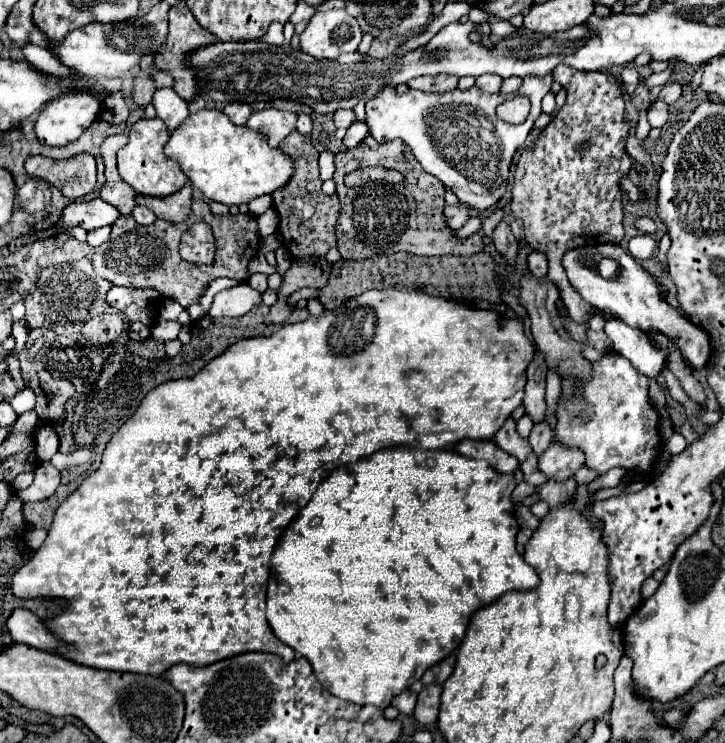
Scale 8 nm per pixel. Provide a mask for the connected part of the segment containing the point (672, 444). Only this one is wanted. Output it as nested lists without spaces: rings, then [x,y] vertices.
[[[674,432],[672,436],[670,436],[670,440],[666,442],[666,448],[670,450],[670,454],[680,454],[684,448],[686,448],[686,438],[682,436],[682,434],[678,434],[678,432]]]

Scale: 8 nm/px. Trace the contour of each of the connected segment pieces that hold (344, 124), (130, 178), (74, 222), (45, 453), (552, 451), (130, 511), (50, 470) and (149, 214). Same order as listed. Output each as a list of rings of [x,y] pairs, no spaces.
[[[336,110],[334,112],[334,124],[336,128],[348,128],[356,120],[356,114],[352,110]]]
[[[160,118],[154,120],[138,120],[130,132],[128,132],[128,144],[118,150],[118,172],[120,178],[130,184],[138,194],[144,196],[156,196],[156,198],[166,198],[168,194],[174,194],[176,190],[182,190],[188,184],[188,178],[180,170],[180,166],[164,156],[164,144],[168,142],[170,132],[160,122]]]
[[[96,198],[90,202],[70,202],[62,210],[58,224],[70,224],[70,226],[80,226],[84,230],[94,230],[114,224],[118,216],[120,214],[114,206]]]
[[[50,425],[38,428],[35,441],[38,462],[49,461],[59,449],[59,438]]]
[[[554,442],[542,454],[538,466],[548,478],[552,478],[556,482],[564,482],[564,480],[576,476],[576,472],[584,466],[584,454],[580,450],[568,450],[562,444]]]
[[[396,286],[392,290],[368,290],[362,296],[352,298],[336,312],[288,324],[272,336],[238,340],[224,354],[210,360],[196,376],[156,386],[156,390],[152,390],[152,394],[148,394],[138,406],[136,414],[120,426],[102,454],[100,468],[60,504],[46,542],[36,550],[32,560],[14,574],[12,580],[12,592],[18,598],[44,596],[68,600],[64,614],[56,616],[54,622],[48,622],[48,628],[70,644],[70,648],[58,650],[62,656],[92,668],[152,676],[162,676],[166,668],[180,662],[190,666],[208,666],[242,652],[272,652],[282,656],[284,662],[292,662],[294,650],[274,636],[266,620],[270,560],[280,536],[300,508],[308,504],[320,482],[340,466],[356,464],[358,460],[364,460],[384,448],[408,446],[444,450],[454,448],[464,438],[492,440],[508,416],[522,404],[522,388],[526,382],[524,370],[532,362],[536,346],[526,336],[524,324],[518,318],[502,318],[496,310],[476,308],[468,298],[440,298],[420,288],[404,290]]]
[[[50,462],[40,464],[34,470],[34,476],[36,478],[34,478],[30,488],[26,488],[22,492],[16,492],[16,496],[20,498],[22,504],[26,504],[26,502],[40,502],[40,500],[50,498],[56,492],[58,484],[60,484],[60,472]]]
[[[134,206],[132,218],[134,218],[138,224],[144,224],[144,226],[148,226],[148,224],[152,224],[152,222],[156,220],[154,212],[152,212],[150,208],[146,208],[146,206]]]

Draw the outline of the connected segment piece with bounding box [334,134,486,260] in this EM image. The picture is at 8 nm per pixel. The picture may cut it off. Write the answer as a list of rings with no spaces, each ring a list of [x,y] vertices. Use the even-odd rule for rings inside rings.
[[[368,134],[360,146],[338,152],[334,162],[334,182],[342,204],[342,216],[338,222],[338,250],[342,258],[364,260],[364,256],[368,258],[372,254],[392,252],[412,252],[418,256],[470,256],[480,254],[486,248],[486,242],[478,232],[460,240],[456,236],[456,230],[448,230],[448,224],[444,222],[444,188],[440,186],[440,180],[436,176],[422,170],[422,166],[414,160],[410,148],[404,142],[392,140],[376,144],[376,140]],[[364,166],[384,166],[398,170],[404,174],[406,184],[400,188],[398,184],[364,184],[360,188],[346,188],[344,176],[350,170]]]

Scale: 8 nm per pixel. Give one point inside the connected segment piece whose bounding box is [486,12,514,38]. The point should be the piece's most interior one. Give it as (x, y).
(500, 28)

